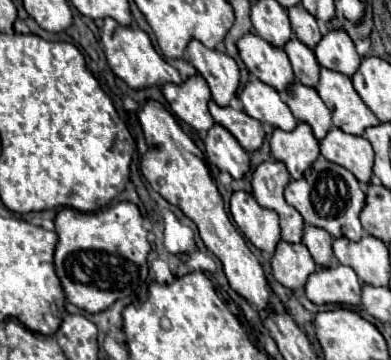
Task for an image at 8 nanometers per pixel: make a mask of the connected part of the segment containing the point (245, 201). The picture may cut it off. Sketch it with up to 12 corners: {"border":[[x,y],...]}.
{"border":[[234,192],[230,214],[262,252],[280,242],[278,214],[250,192]]}

